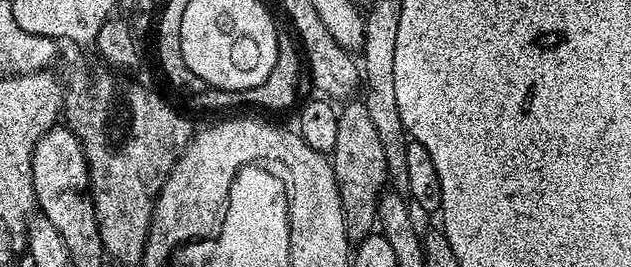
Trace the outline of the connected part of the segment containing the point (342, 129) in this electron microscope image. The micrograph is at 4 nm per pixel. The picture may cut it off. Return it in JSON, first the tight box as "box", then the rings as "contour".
{"box":[329,98,389,242],"contour":[[[355,98],[344,104],[347,105],[337,112],[337,142],[329,159],[341,198],[347,239],[358,242],[376,231],[379,197],[385,188],[383,183],[387,184],[389,179],[385,150],[364,101]]]}

